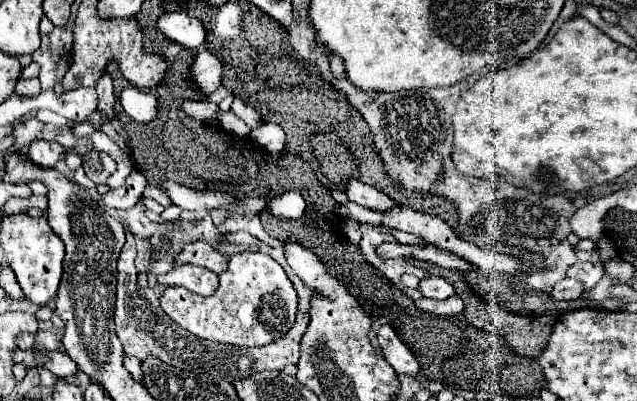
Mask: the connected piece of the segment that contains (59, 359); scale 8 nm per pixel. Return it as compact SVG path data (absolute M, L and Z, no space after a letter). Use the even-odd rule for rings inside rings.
M49 352L45 356L43 366L47 366L59 378L67 378L67 376L75 376L77 374L75 362L65 352Z

